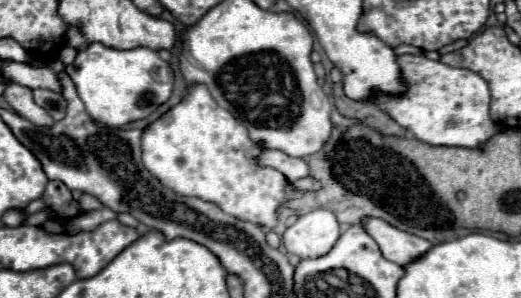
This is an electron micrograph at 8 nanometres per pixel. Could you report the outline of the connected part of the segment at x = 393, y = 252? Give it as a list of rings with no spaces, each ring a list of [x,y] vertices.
[[[370,218],[364,224],[364,228],[368,230],[368,234],[372,234],[372,238],[378,244],[382,244],[380,250],[382,250],[384,258],[388,258],[400,266],[406,266],[406,264],[422,258],[432,248],[432,244],[428,240],[402,232],[380,218]]]

